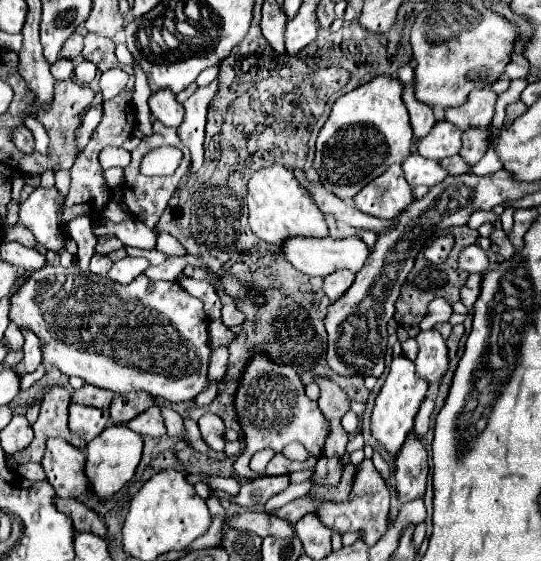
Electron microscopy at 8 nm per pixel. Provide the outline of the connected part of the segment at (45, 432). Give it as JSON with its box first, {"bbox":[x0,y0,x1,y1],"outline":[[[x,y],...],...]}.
{"bbox":[24,387,86,461],"outline":[[[52,387],[52,391],[46,395],[40,407],[40,417],[34,423],[34,441],[26,449],[24,459],[26,461],[40,461],[42,459],[42,447],[48,437],[62,437],[70,445],[76,445],[78,449],[86,447],[84,439],[78,439],[68,429],[68,405],[70,405],[70,393],[64,387]]]}

